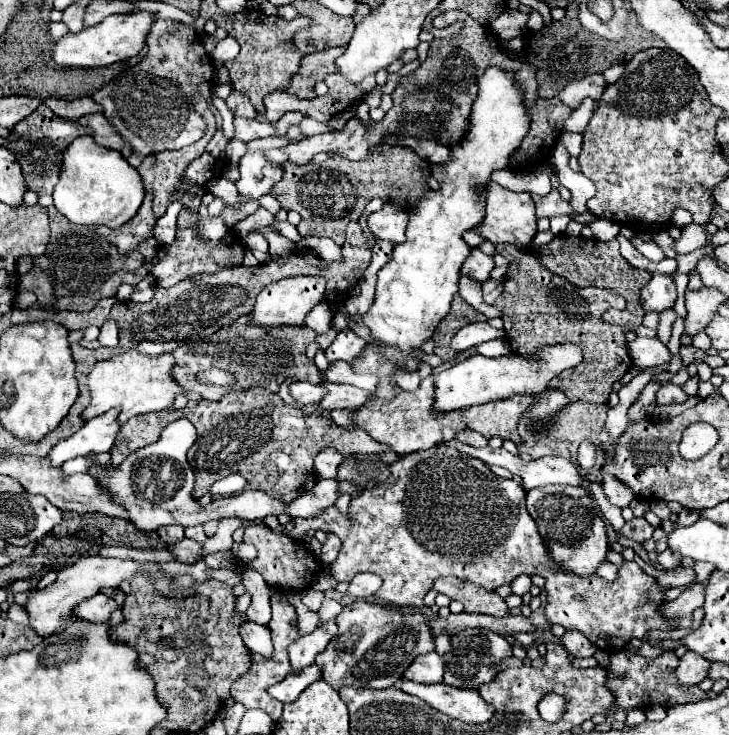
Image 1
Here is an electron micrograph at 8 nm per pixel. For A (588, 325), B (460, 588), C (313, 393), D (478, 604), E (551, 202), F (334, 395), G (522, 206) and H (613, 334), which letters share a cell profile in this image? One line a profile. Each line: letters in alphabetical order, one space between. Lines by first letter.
A H
B D
C
E
F
G

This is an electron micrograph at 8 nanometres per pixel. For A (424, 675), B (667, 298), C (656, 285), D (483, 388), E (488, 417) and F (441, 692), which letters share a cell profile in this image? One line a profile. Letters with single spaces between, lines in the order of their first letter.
A
B C
D
E
F

